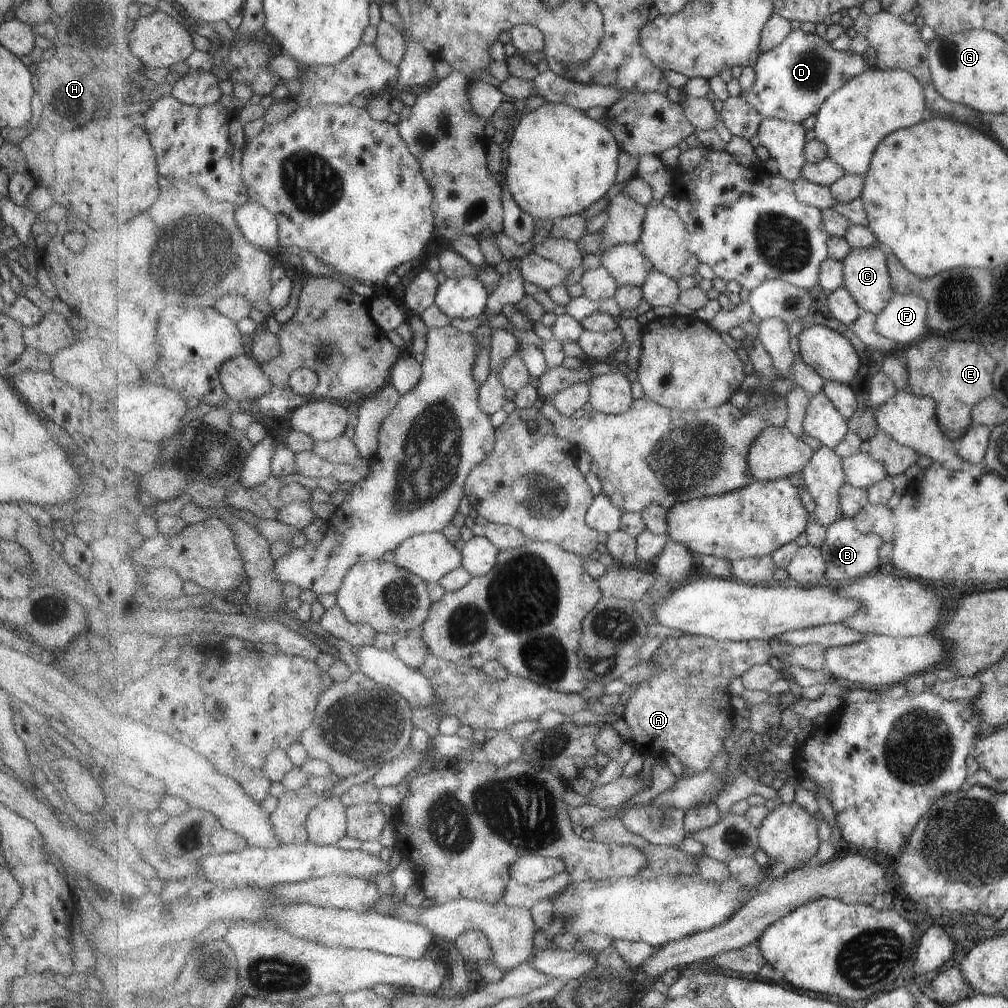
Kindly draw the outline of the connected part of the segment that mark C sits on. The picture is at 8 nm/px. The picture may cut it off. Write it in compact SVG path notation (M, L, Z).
M882 246L852 249L843 261L844 287L863 310L878 315L885 310L897 293L892 283L888 265L888 251Z

